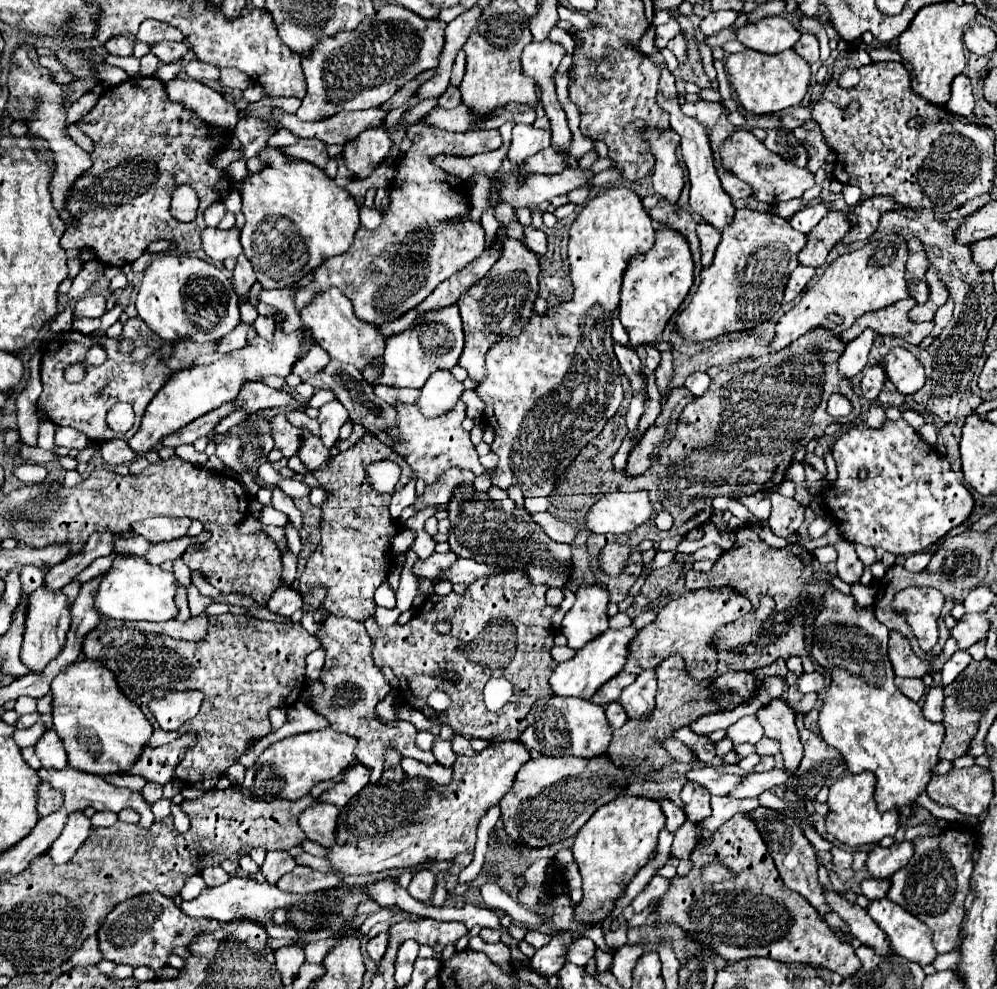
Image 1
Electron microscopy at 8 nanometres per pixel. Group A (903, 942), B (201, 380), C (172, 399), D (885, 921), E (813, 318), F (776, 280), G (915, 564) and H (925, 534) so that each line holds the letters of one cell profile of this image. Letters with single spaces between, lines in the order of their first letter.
A D
B C
E
F
G
H

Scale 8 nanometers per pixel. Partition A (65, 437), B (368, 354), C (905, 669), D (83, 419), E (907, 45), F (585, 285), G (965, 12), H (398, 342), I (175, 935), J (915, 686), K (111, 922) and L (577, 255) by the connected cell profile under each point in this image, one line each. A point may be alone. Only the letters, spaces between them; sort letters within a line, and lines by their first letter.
A
B
C
D
E G
F L
H
I K
J

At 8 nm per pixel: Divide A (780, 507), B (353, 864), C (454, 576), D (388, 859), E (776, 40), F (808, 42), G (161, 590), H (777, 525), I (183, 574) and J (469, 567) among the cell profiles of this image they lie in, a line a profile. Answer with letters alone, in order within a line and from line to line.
A H
B D
C J
E
F
G
I

